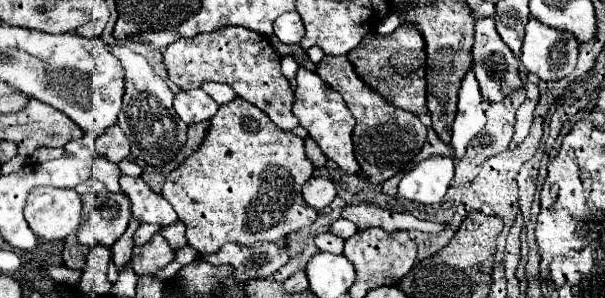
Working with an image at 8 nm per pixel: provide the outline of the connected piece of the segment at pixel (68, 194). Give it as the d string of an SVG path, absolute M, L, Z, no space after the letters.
M40 187L28 195L24 217L42 241L60 241L80 225L82 199L74 189Z

